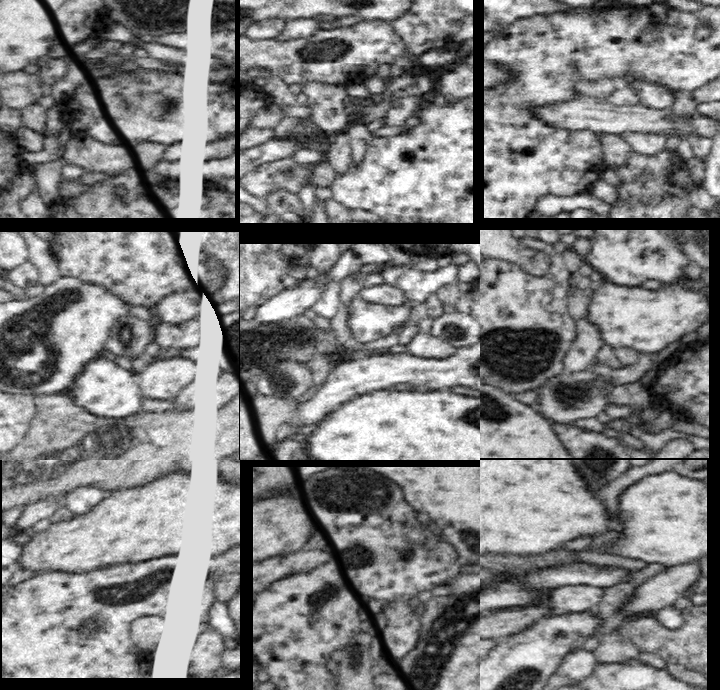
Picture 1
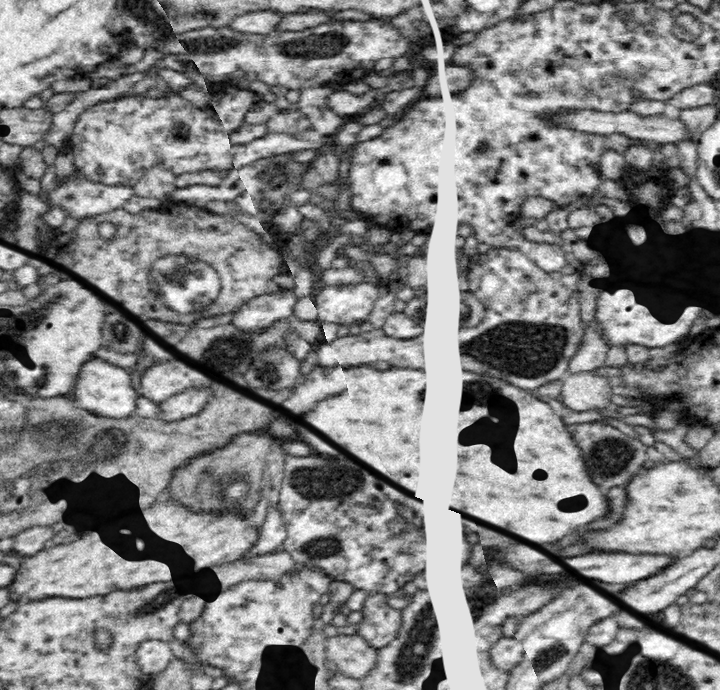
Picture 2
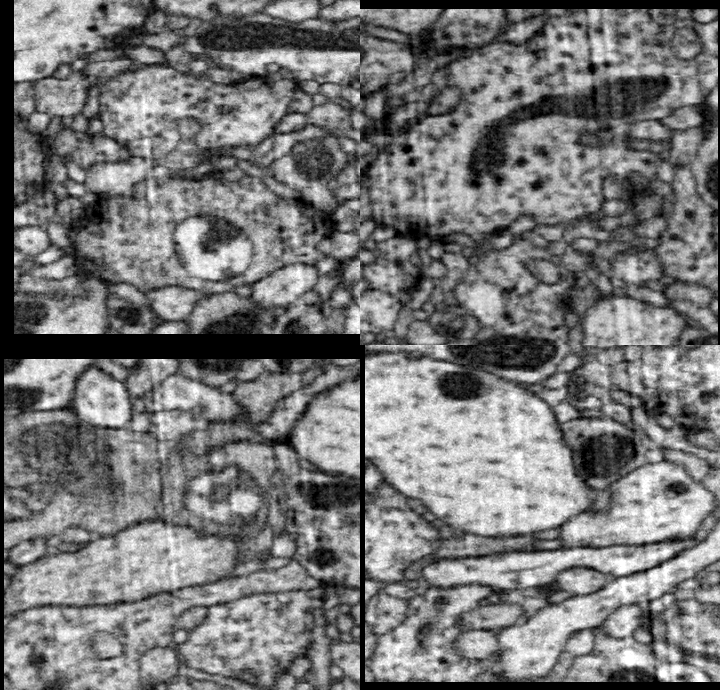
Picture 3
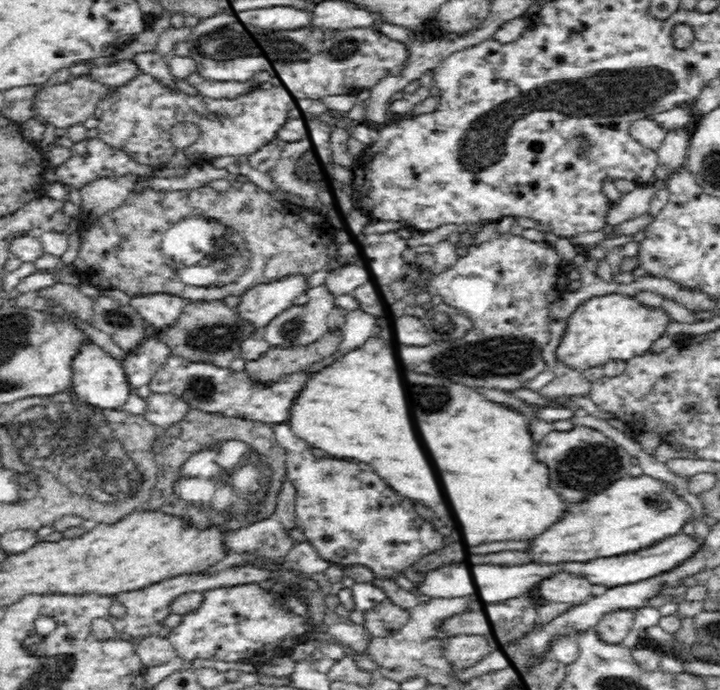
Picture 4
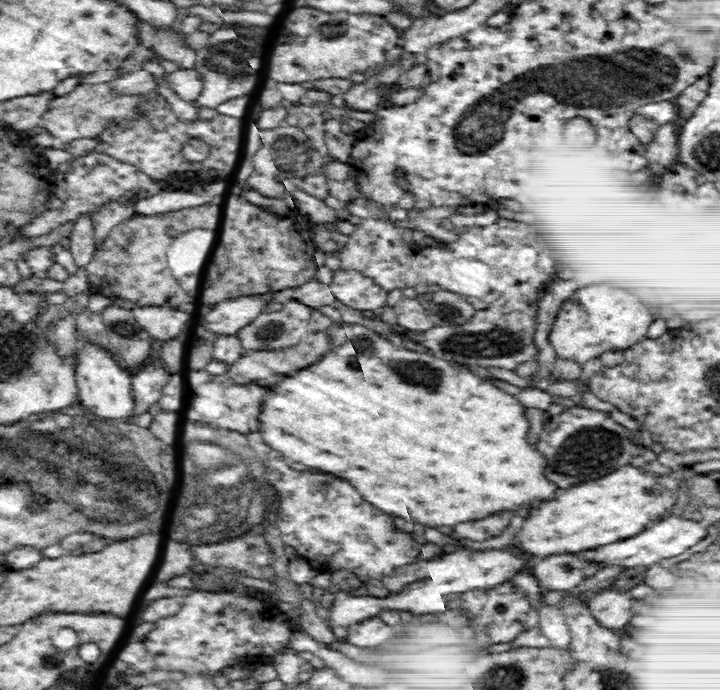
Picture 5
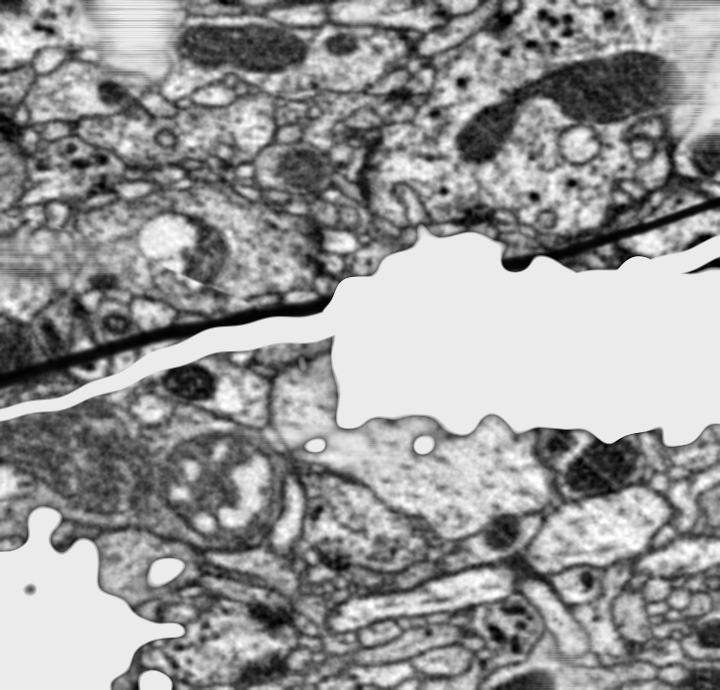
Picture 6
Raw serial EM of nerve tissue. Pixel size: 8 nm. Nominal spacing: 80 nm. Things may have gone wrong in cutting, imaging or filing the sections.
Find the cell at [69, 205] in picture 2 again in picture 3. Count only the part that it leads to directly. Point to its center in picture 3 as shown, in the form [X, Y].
[105, 179]

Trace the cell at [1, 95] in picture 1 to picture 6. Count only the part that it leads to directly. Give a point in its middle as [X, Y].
[79, 89]

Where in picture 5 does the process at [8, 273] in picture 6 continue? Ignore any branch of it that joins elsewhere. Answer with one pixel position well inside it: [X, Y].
[4, 300]

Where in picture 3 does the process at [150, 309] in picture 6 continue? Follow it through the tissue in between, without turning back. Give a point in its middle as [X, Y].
[172, 304]

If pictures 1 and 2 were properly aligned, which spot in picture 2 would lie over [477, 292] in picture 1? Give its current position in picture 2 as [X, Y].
[479, 270]

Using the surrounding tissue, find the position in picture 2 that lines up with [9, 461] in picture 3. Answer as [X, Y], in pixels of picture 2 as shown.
[9, 449]

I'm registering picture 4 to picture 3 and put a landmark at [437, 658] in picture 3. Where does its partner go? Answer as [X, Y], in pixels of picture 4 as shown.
[442, 663]

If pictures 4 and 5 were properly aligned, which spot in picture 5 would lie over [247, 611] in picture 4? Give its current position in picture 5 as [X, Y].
[233, 619]

